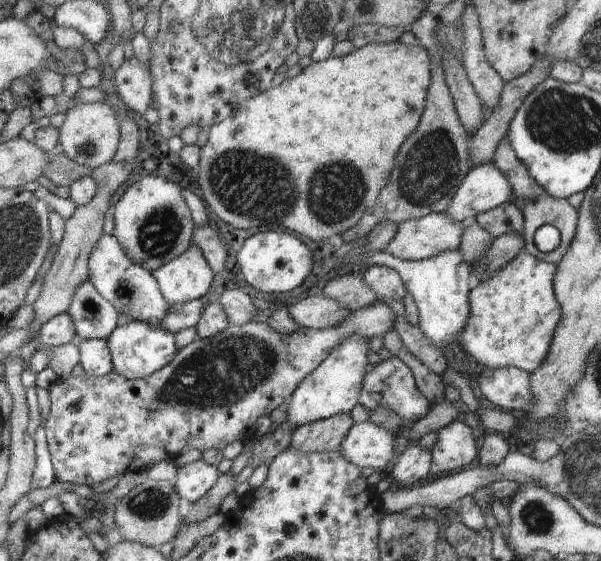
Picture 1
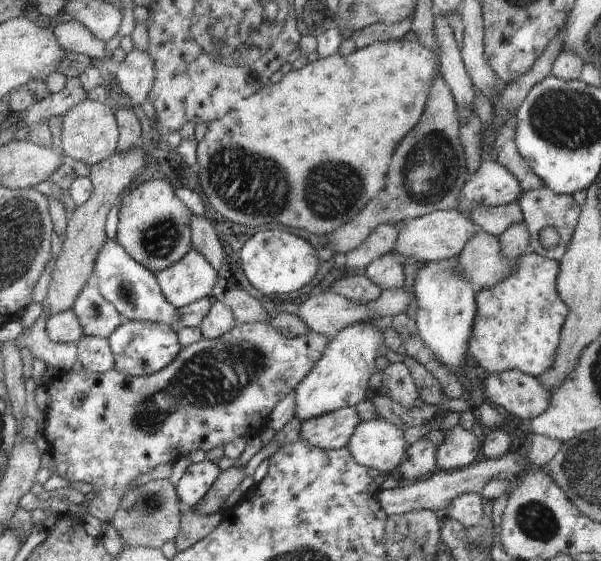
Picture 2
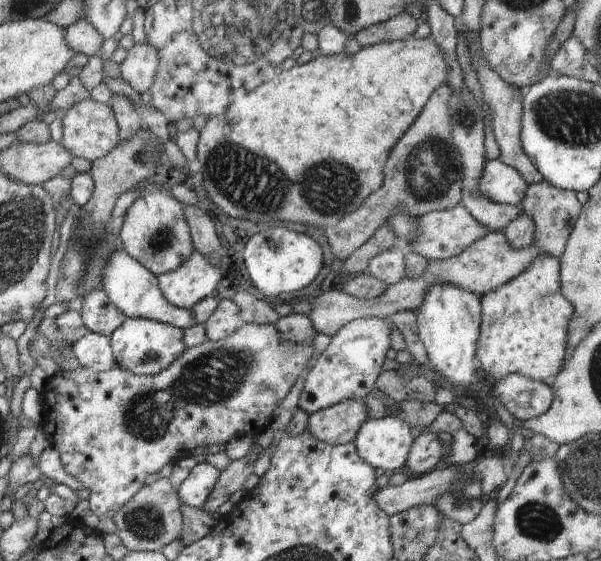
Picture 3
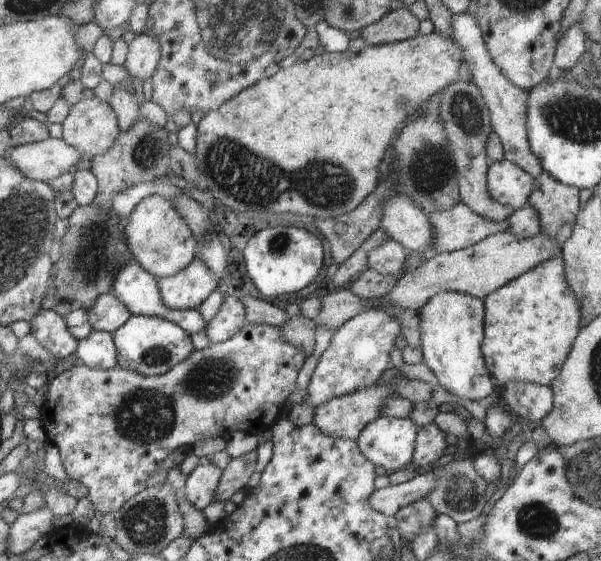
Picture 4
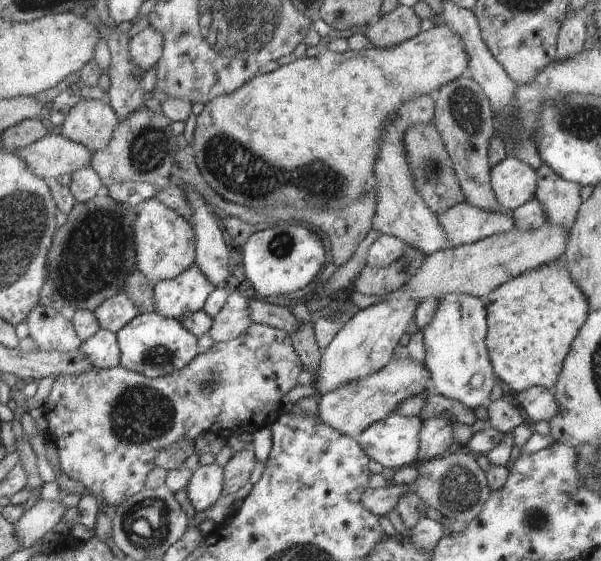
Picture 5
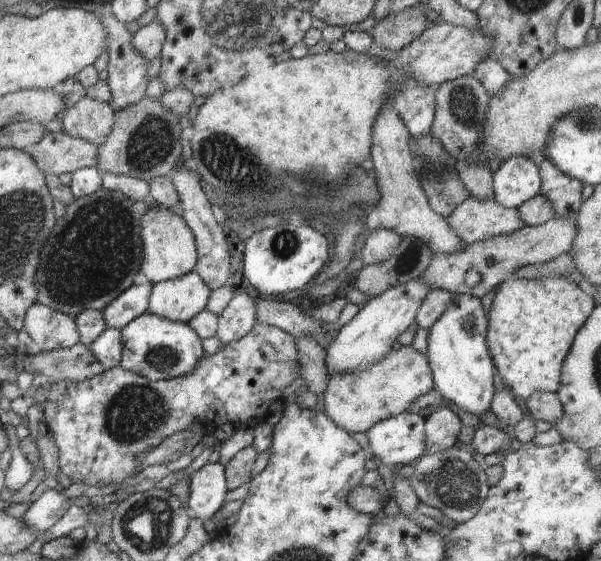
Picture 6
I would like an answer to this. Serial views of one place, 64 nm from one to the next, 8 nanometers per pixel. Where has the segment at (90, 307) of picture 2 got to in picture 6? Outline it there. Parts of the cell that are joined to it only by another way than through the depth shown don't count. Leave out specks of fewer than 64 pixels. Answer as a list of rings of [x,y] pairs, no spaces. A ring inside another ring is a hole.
[[[141,284],[141,286],[131,286],[123,294],[119,294],[115,300],[111,300],[103,310],[103,322],[107,330],[123,330],[129,322],[133,322],[137,316],[145,314],[149,308],[149,294],[151,294],[153,284]]]

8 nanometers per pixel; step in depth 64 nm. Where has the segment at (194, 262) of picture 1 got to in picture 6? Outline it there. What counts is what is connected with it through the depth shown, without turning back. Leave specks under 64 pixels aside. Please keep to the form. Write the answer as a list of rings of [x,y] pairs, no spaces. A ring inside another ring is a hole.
[[[193,270],[181,278],[159,282],[151,288],[147,314],[157,314],[169,322],[187,324],[205,310],[211,290]]]

